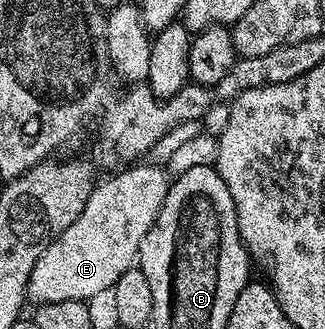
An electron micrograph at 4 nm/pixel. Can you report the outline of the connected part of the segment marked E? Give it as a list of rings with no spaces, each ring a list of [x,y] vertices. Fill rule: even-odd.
[[[145,164],[118,169],[113,172],[118,174],[94,185],[87,208],[79,212],[79,220],[75,220],[75,224],[64,230],[47,247],[43,256],[35,260],[35,268],[31,268],[25,289],[30,303],[84,302],[97,292],[111,290],[123,272],[134,269],[143,236],[147,236],[155,216],[159,216],[159,208],[171,181],[170,175],[160,165],[141,165]]]

